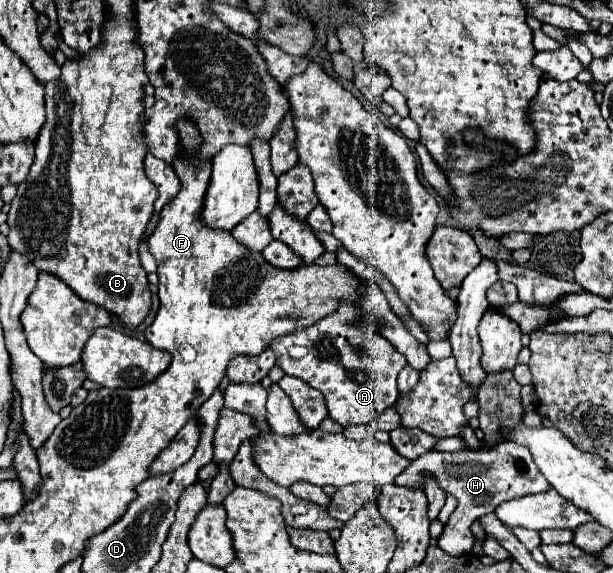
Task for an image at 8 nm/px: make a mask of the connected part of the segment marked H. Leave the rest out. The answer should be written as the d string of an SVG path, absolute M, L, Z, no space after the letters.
M501 442L497 448L483 448L477 452L471 452L467 448L459 452L449 452L445 472L443 472L443 452L425 452L415 462L411 462L407 470L399 474L399 478L395 478L395 484L423 490L427 476L435 478L441 490L455 496L459 514L449 516L449 524L445 526L443 538L449 544L453 540L459 540L459 544L467 542L465 548L473 548L475 544L475 534L471 532L469 526L479 516L493 512L501 502L507 502L511 498L519 498L525 494L537 494L537 492L551 488L549 482L539 472L537 464L533 462L531 452L517 442Z

